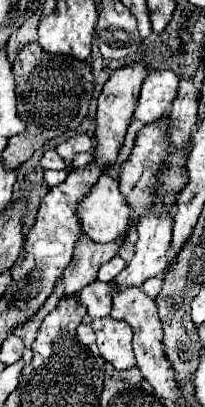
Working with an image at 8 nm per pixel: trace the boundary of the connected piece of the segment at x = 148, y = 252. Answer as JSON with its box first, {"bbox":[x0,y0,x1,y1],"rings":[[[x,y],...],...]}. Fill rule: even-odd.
{"bbox":[115,204,173,290],"rings":[[[161,204],[151,206],[151,214],[139,222],[139,240],[133,260],[115,278],[115,284],[125,290],[143,286],[145,280],[163,274],[169,268],[169,246],[173,230],[173,212],[161,216]]]}

